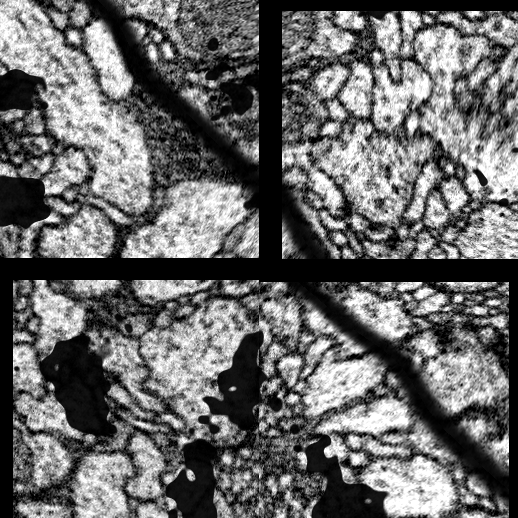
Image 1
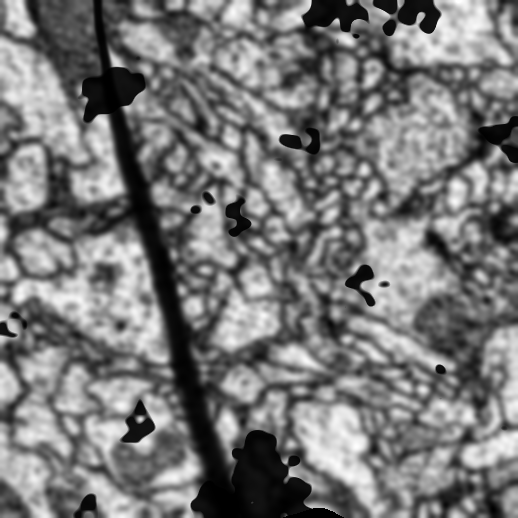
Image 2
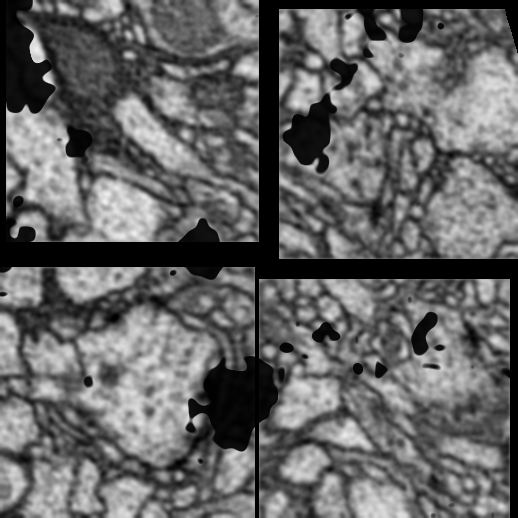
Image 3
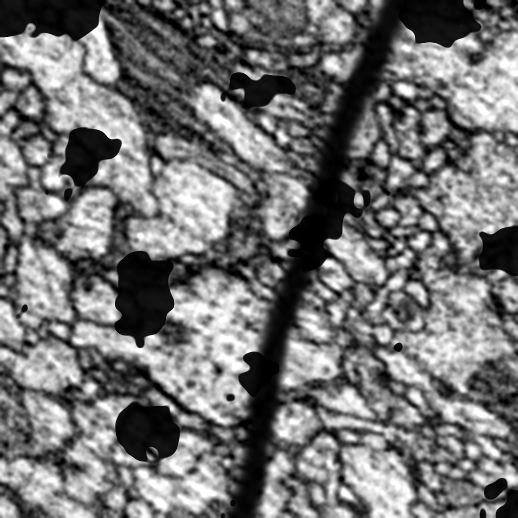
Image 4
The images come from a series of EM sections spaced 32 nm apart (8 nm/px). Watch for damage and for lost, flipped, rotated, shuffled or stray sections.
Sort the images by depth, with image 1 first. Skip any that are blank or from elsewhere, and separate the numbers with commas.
1, 3, 4, 2

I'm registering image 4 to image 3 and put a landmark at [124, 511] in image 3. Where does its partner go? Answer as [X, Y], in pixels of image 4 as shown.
[178, 465]

